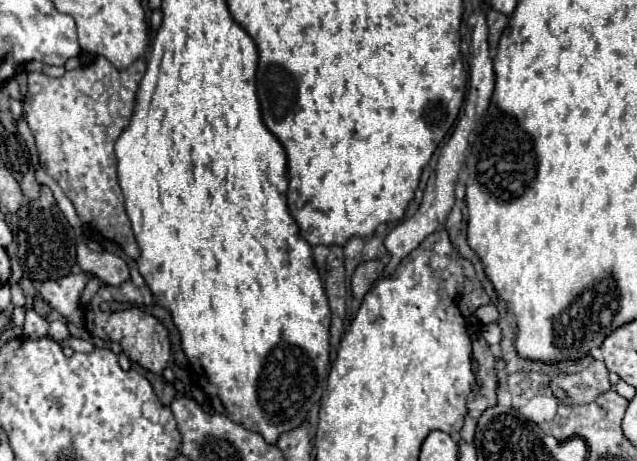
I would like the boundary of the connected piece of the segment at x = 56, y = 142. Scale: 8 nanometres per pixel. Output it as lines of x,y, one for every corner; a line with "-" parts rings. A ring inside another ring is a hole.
103,56
97,58
97,64
75,68
59,78
29,72
29,90
23,104
23,114
33,130
45,172
73,202
79,220
119,244
131,258
139,258
139,246
125,214
125,198
117,182
113,146
131,122
143,74
145,60
137,60
127,70
119,72

